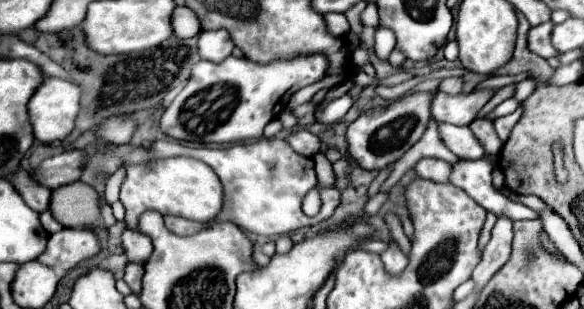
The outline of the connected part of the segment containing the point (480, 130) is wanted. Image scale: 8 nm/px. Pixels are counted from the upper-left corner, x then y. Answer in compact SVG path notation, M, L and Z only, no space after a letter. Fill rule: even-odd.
M478 118L470 124L470 130L474 132L474 136L480 140L480 144L486 148L488 154L500 154L500 148L502 148L502 142L494 130L494 124L490 120L484 120L484 118Z

